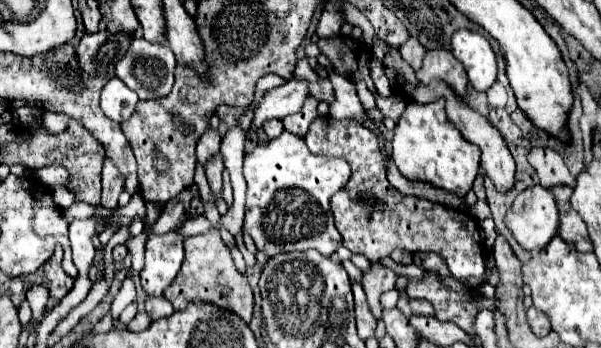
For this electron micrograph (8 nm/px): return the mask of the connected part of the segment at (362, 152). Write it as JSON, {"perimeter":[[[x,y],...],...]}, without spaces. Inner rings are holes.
{"perimeter":[[[317,116],[313,120],[313,124],[309,126],[305,142],[307,142],[309,150],[315,154],[341,156],[341,158],[347,158],[347,162],[351,164],[349,182],[331,200],[337,230],[343,236],[345,248],[349,248],[353,254],[367,256],[371,262],[379,262],[381,258],[391,256],[391,252],[395,248],[405,250],[409,254],[435,252],[443,258],[443,262],[447,264],[453,278],[457,278],[461,282],[465,282],[469,278],[483,282],[483,278],[485,278],[485,254],[483,254],[483,244],[481,244],[481,234],[479,234],[479,222],[475,222],[475,218],[469,218],[469,214],[465,210],[445,208],[437,202],[427,202],[427,200],[417,198],[417,196],[399,194],[385,178],[385,164],[381,160],[379,140],[377,140],[377,134],[373,130],[369,130],[367,126],[357,124],[353,120],[333,120],[329,116]]]}

